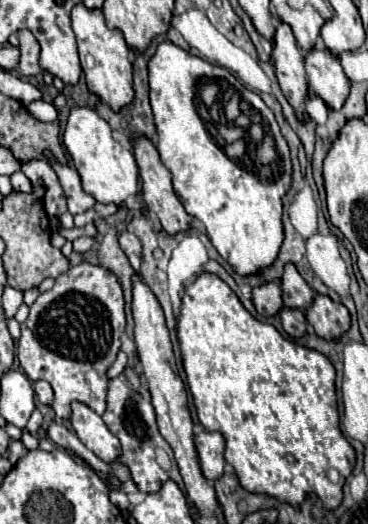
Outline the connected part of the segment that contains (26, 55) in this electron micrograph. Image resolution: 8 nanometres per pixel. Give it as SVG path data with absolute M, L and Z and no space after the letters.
M21 30L19 32L19 66L17 70L23 76L37 76L43 70L39 68L39 42L33 38L33 34L29 34L29 30Z

